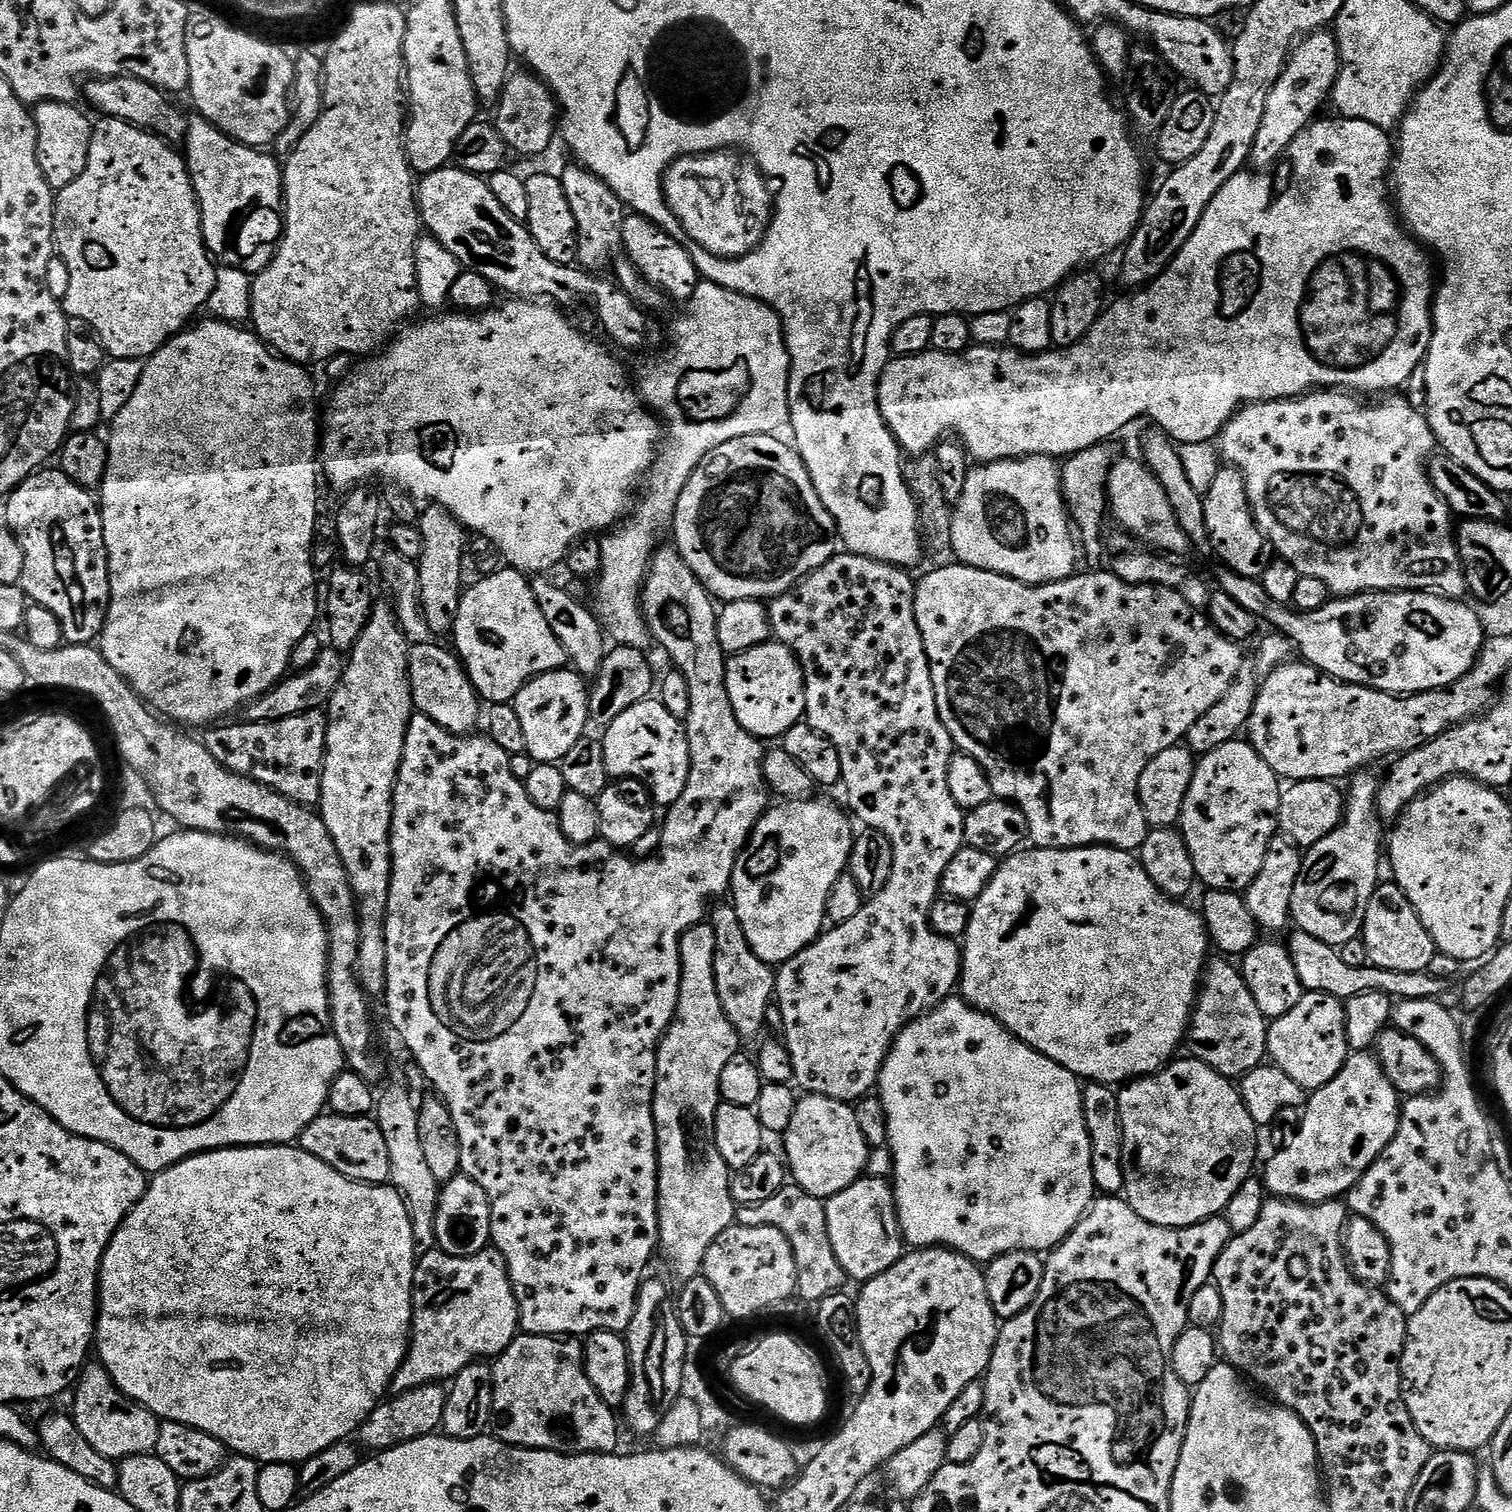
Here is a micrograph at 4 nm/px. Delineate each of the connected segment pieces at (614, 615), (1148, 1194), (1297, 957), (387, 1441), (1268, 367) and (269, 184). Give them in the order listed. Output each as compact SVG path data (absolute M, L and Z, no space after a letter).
M709 280L700 281L692 299L687 301L686 308L688 313L678 317L672 324L672 349L668 356L660 356L656 364L646 365L640 372L640 384L638 380L640 398L657 417L662 418L667 439L663 441L656 461L647 473L642 495L632 515L600 540L602 570L598 577L601 600L598 616L605 633L611 639L613 636L617 645L625 648L644 650L650 644L648 623L642 611L644 582L652 567L652 558L657 548L661 547L663 540L660 539L671 533L678 498L682 498L682 490L686 482L690 482L694 470L706 458L706 454L710 454L710 450L718 450L722 442L754 434L776 434L781 431L779 428L783 424L785 427L789 423L788 379L792 359L784 341L780 315L770 306L746 294L726 290Z
M1195 1058L1188 1060L1173 1059L1171 1064L1165 1064L1160 1071L1152 1076L1141 1076L1140 1079L1131 1081L1119 1089L1118 1114L1122 1122L1122 1134L1124 1135L1124 1191L1123 1195L1134 1211L1146 1222L1163 1228L1189 1228L1195 1224L1201 1224L1203 1220L1219 1217L1224 1207L1238 1194L1238 1186L1246 1182L1252 1175L1252 1167L1256 1164L1256 1132L1258 1126L1254 1118L1250 1118L1250 1110L1246 1110L1244 1100L1240 1096L1240 1089L1229 1077L1218 1074L1210 1066Z
M1293 931L1293 936L1286 940L1286 947L1292 956L1294 966L1298 970L1298 978L1305 992L1321 992L1330 994L1339 1000L1348 1001L1356 995L1378 991L1397 1001L1401 1000L1434 1000L1443 997L1445 981L1434 978L1428 972L1407 972L1406 970L1382 970L1371 964L1350 966L1342 962L1339 951L1335 947L1319 941L1313 935L1302 931Z
M439 1383L418 1386L414 1390L393 1395L387 1402L380 1403L372 1411L370 1418L362 1422L358 1433L359 1447L364 1450L369 1448L367 1450L369 1453L379 1454L399 1444L414 1442L423 1436L439 1433L444 1422L448 1401L448 1392L440 1388L443 1387Z
M1317 118L1284 151L1271 170L1245 170L1234 174L1226 186L1214 194L1202 214L1194 234L1178 250L1161 276L1121 300L1111 301L1088 333L1069 348L1053 347L1046 352L1025 354L1011 346L969 346L959 354L942 354L931 350L917 356L889 359L880 376L880 413L886 426L909 457L931 453L941 440L955 434L969 457L980 464L999 460L1018 460L1021 456L1067 458L1090 446L1111 441L1127 424L1145 416L1177 445L1212 442L1232 417L1246 404L1263 400L1290 400L1313 390L1355 390L1357 393L1392 394L1421 371L1432 341L1432 306L1434 303L1434 264L1429 253L1405 229L1390 199L1390 169L1394 140L1378 126L1361 120L1323 120Z
M188 116L188 129L182 141L182 155L200 204L200 221L204 231L204 244L221 265L255 274L267 266L276 252L284 230L284 177L275 155L258 148L248 148L231 140L218 130L205 116Z

